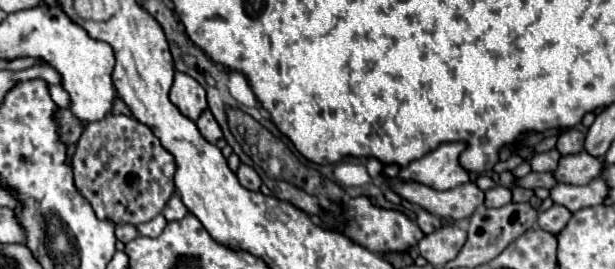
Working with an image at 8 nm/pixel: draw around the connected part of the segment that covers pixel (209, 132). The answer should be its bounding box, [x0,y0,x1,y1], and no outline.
[195,110,223,144]

